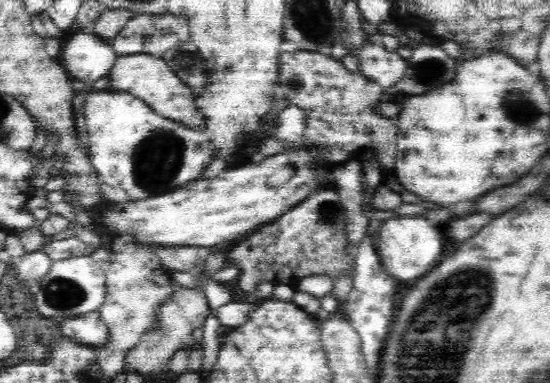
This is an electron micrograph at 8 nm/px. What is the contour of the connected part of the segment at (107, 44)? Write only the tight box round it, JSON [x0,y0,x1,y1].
[62,32,118,85]

